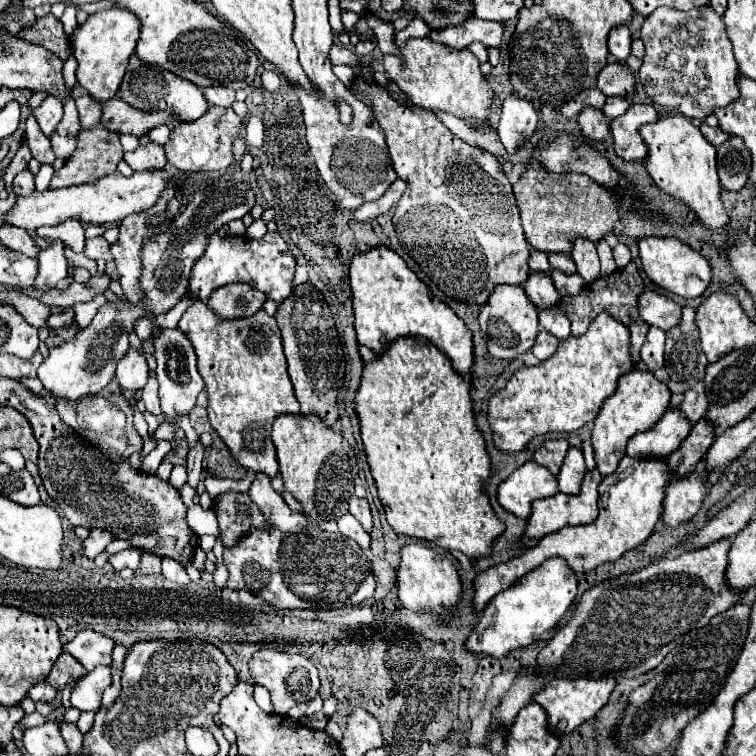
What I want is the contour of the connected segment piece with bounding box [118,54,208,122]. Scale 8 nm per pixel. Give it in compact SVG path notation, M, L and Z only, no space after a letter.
M134 54L130 58L128 70L126 70L124 80L120 84L118 98L136 110L142 110L142 112L164 112L164 110L176 112L176 116L180 116L180 120L184 120L184 122L196 120L208 110L208 102L198 86L194 86L192 82L188 82L188 80L168 72L168 70L162 70L160 66L144 64Z

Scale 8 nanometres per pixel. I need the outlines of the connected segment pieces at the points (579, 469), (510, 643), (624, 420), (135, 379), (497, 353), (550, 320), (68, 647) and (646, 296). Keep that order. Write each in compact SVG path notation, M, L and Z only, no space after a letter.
M570 448L564 458L564 464L560 468L560 474L558 474L560 492L564 492L564 494L580 492L580 484L582 484L584 474L586 474L586 464L584 464L582 450Z
M562 558L546 560L536 570L528 572L524 580L520 580L520 584L500 592L490 600L490 604L480 614L478 624L464 640L464 648L472 654L500 660L512 650L534 644L542 638L542 634L550 632L558 624L562 614L570 608L576 596L576 586L576 574L566 566Z
M630 370L618 378L618 388L612 396L608 396L594 420L592 428L592 446L596 468L602 476L608 476L616 470L618 462L626 454L626 442L642 430L652 428L670 406L670 390L664 382L656 380L648 370Z
M130 348L120 360L118 360L118 368L116 368L116 380L122 388L128 388L128 390L140 390L144 388L144 384L148 382L148 362L146 358Z
M500 286L494 288L492 296L484 304L478 316L480 330L486 334L488 354L494 358L512 360L524 352L528 352L536 340L538 334L538 310L526 296L522 286Z
M550 308L550 310L540 310L540 326L548 332L552 332L558 340L564 340L570 336L570 322L564 316L564 312Z
M82 630L76 634L72 642L64 644L64 650L70 652L88 672L100 664L110 666L112 648L114 648L114 640L94 630Z
M644 292L638 298L638 312L650 326L656 326L664 332L674 328L682 316L682 308L674 300L656 292Z

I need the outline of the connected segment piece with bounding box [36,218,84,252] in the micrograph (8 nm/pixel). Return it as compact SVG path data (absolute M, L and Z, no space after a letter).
M74 218L62 222L58 226L52 226L52 228L42 226L36 230L36 234L38 236L50 236L50 238L62 238L76 252L84 250L84 226Z

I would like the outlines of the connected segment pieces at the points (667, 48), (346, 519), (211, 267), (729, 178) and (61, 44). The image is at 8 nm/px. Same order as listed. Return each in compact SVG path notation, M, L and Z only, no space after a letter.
M710 6L688 12L656 8L646 16L640 40L646 46L646 54L638 76L646 94L660 110L704 120L716 108L724 108L740 98L736 86L738 66L732 46L722 18Z
M344 514L344 516L338 520L338 526L340 526L340 532L342 532L344 536L356 540L362 550L370 550L370 536L362 530L362 526L354 520L352 514Z
M268 232L264 236L264 240L260 240L260 242L244 238L244 236L242 238L240 236L222 238L222 236L214 234L214 236L208 236L204 256L200 256L200 260L196 260L196 264L192 266L192 276L188 282L186 296L190 296L190 298L200 296L200 302L206 304L212 290L216 290L224 284L230 284L230 282L246 282L246 284L252 284L258 290L266 292L268 300L274 300L276 304L280 304L292 292L294 268L296 268L296 260L290 254L290 248L286 246L286 242L280 238L278 232Z
M732 136L718 148L718 174L720 182L728 192L738 192L748 182L750 172L750 152L744 148L742 140Z
M52 14L38 18L36 24L32 24L32 28L28 28L28 32L24 32L24 36L20 36L20 38L24 42L44 46L46 50L60 56L62 60L68 60L72 56L70 40L62 28L62 22L58 18L54 18Z

